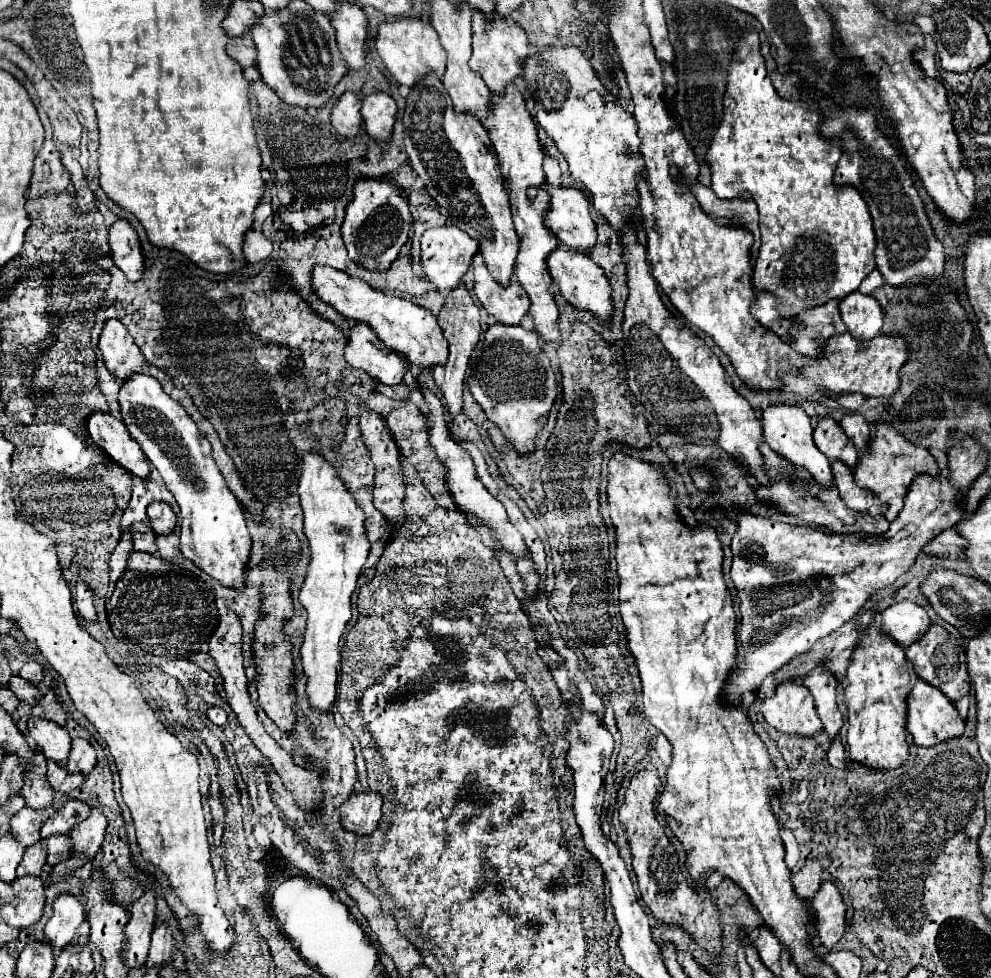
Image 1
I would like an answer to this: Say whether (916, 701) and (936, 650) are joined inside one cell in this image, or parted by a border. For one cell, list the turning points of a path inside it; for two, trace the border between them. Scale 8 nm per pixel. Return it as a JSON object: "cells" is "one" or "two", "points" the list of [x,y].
{"cells":"two","points":[[918,679],[923,679],[931,684],[931,686],[939,688],[939,690],[943,691],[944,697],[955,703]]}

